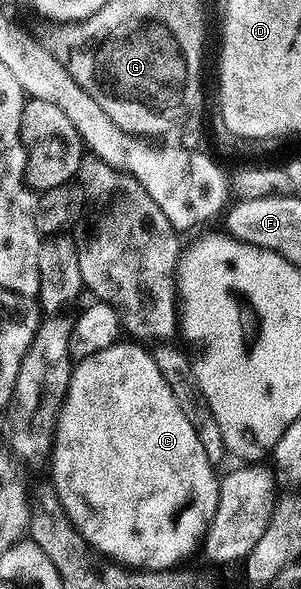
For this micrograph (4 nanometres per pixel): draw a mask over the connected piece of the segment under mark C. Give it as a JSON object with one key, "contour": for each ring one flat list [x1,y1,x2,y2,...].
{"contour":[[118,342,107,346,107,350,99,350,99,354,91,354,91,358,76,361,74,370,69,376,69,385,61,413,57,419,57,429,53,432,53,450,49,467,53,470,53,488,57,491,57,500,61,503,64,519,69,520,83,534,83,538,94,553,106,556,106,561,114,565,122,565,129,570,167,571,184,565,184,560,198,551,205,537,206,528,212,522,217,508,219,472,209,461,203,445,199,443,191,422,179,410,179,402,175,402,175,394,171,394,171,386,159,374,159,366,155,366,152,351,147,347,140,348,140,343]]}

